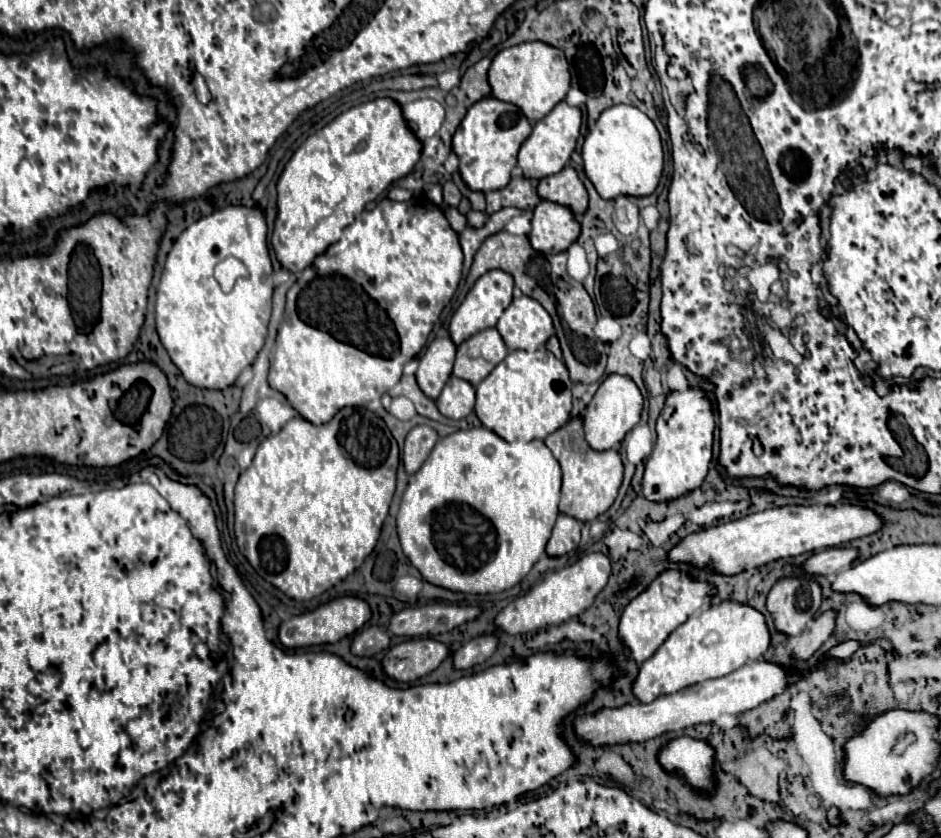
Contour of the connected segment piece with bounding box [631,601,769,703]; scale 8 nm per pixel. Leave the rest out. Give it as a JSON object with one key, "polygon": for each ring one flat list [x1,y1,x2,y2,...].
{"polygon":[[723,601,719,605,705,607,679,625,667,641,639,665,639,673,631,685,631,691,639,703,651,703,659,695,677,693,683,687,699,681,725,677,745,663,757,661,769,647,769,629,765,617,737,601]]}

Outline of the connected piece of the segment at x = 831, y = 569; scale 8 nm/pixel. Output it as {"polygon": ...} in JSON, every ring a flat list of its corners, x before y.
{"polygon":[[835,547,835,549,825,549,811,555,807,561,801,563,801,567,803,567,803,573,807,575,823,575,827,579,833,579,835,573,851,567,851,563,857,557,859,557,857,549]]}

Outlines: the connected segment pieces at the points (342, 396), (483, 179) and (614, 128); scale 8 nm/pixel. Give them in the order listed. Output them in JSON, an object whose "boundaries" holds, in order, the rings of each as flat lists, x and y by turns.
{"boundaries":[[[413,197,409,201,391,201,391,199,381,199,379,205,371,211,363,211,345,231,341,237,341,243,333,243,323,255,319,255,301,275,299,279,293,283,293,287,287,293,287,307,285,307,285,317,283,323,279,327,277,333,277,343,275,343,275,355,271,361,271,369,269,369,269,385,273,389,277,389,279,393,283,393,287,397,287,401,293,405,293,409,309,423,313,425,323,425,327,421,331,421,331,417,343,409,343,407,366,407,376,410,381,405,380,400,383,393,387,393,399,379,403,373,403,365,413,359,421,347,425,345,435,321,439,319,439,315,443,311,443,307,451,301,455,289,459,285,461,279,461,265,463,265,463,251,459,249,459,237,457,233,451,229,451,225,447,223,441,207,437,207,435,203,431,203,429,199,423,197]],[[485,97,477,101,457,127,453,135,453,153,459,157,459,173,471,191,497,191,509,183,511,169,517,165,517,151,529,137,531,123,519,111,519,107]],[[613,105,611,109,605,109,585,137,581,157,585,175,603,199,615,199,621,195,651,195,663,173,663,147,659,131,653,121,633,105]]]}

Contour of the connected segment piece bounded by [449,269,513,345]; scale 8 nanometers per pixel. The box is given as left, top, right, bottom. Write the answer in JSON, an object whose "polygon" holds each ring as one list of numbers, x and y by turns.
{"polygon":[[495,269,495,271,489,271,483,277,479,277,475,281,475,285,471,287,471,291,467,293,467,297,463,299,463,303,459,305,459,309,451,317,451,325,449,325,451,341,455,345,461,345,467,337,471,337,483,329,495,327,497,319,509,307,511,299,513,299,513,277,509,273]]}

